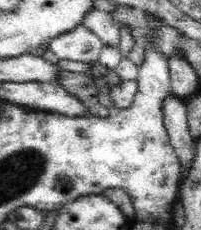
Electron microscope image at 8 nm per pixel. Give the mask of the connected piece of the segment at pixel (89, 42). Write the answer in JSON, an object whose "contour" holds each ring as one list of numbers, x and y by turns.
{"contour":[[83,23,67,33,53,37,48,47,59,60,91,64,99,60,104,43]]}

